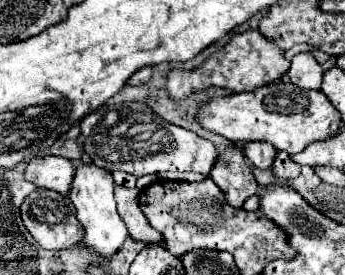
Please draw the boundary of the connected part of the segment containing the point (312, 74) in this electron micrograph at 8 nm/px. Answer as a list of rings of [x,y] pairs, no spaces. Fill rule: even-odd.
[[[302,52],[292,58],[292,66],[290,66],[288,76],[300,88],[320,90],[324,70],[320,68],[320,64],[316,62],[316,58],[310,52]]]

